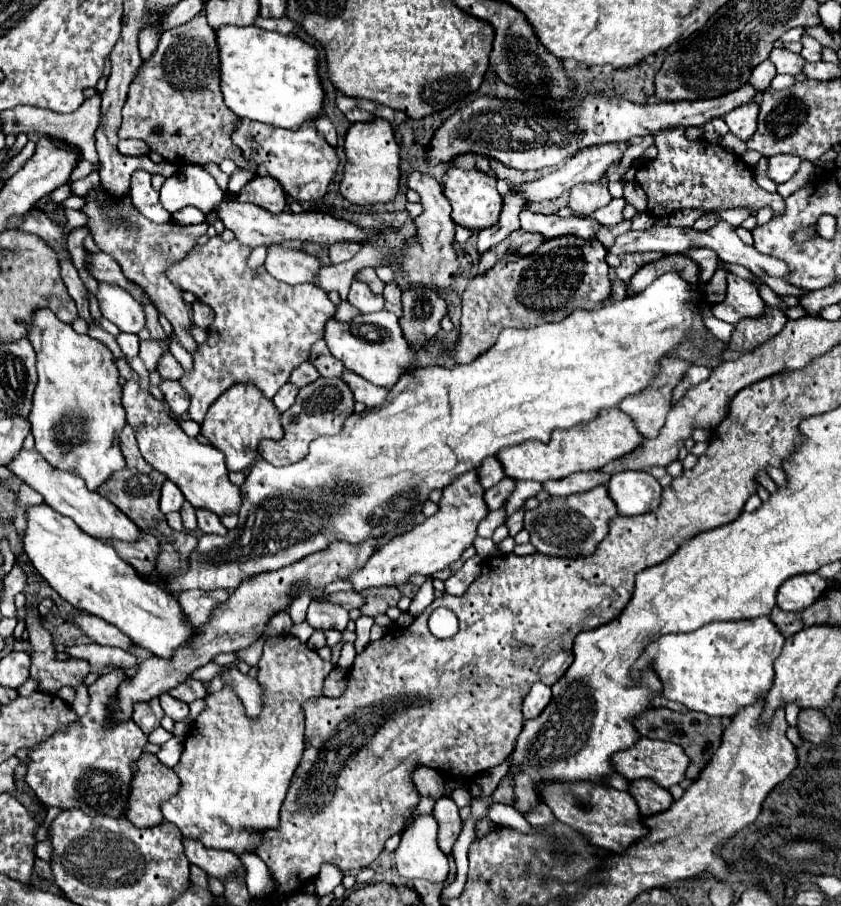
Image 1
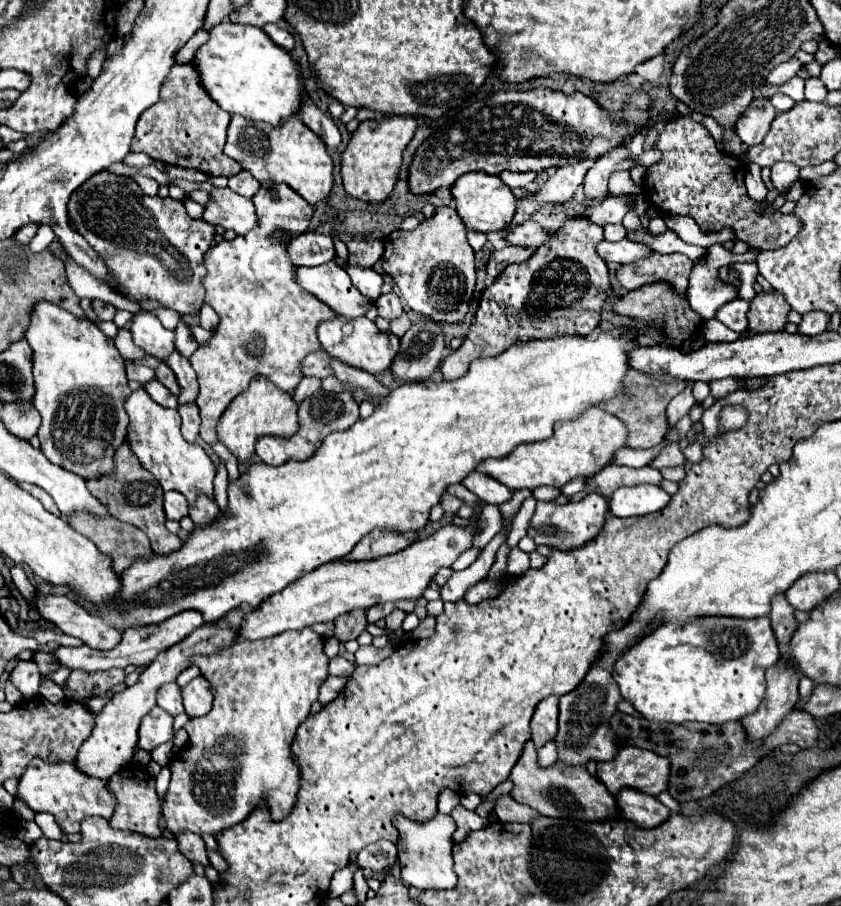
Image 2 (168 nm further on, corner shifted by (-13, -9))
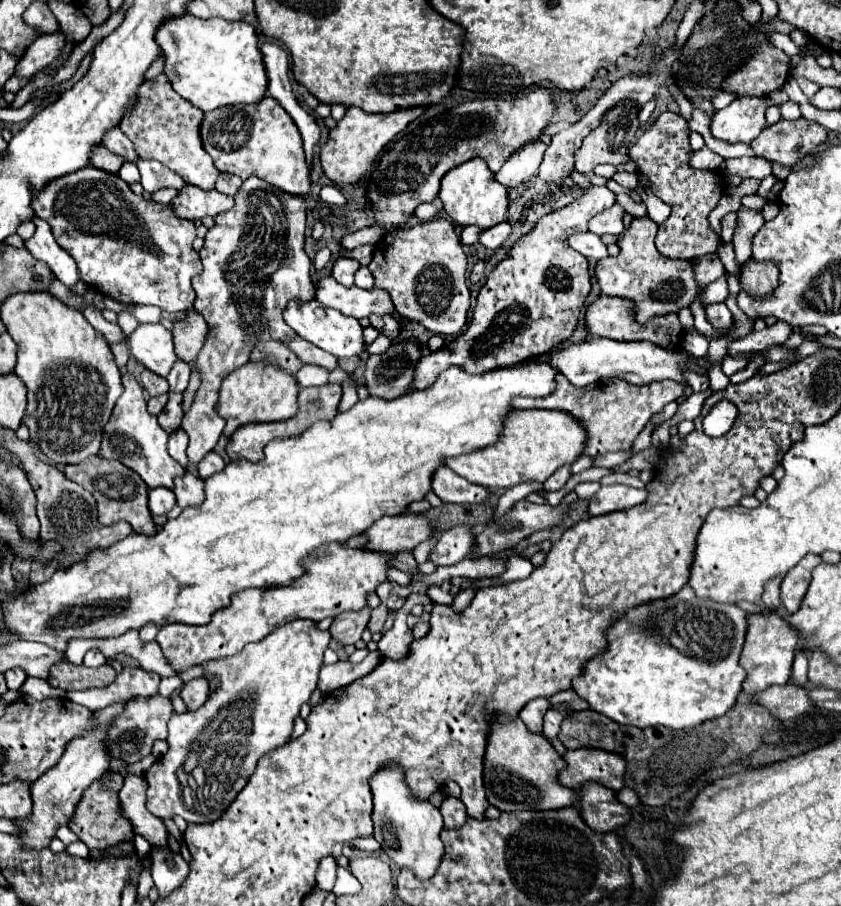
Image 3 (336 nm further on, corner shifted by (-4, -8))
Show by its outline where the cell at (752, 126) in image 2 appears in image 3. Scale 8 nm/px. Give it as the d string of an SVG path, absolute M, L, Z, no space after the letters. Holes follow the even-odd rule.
M775 90L767 96L741 96L727 108L717 110L711 122L711 134L727 142L751 144L767 126L765 110L775 104L787 102L785 90Z

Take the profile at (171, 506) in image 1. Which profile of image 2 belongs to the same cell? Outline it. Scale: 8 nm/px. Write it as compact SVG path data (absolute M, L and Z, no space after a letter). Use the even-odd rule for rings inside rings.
M176 491L164 493L164 513L166 513L166 519L174 519L174 521L180 521L182 517L186 517L188 515L186 497L178 495Z

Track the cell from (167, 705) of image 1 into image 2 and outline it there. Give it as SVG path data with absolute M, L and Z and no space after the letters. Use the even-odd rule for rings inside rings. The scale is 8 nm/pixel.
M166 683L166 687L158 689L158 707L166 709L170 715L184 713L182 705L182 691L176 683Z

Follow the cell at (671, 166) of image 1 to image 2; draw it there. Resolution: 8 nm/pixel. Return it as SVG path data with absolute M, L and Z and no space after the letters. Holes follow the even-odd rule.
M680 115L668 121L660 129L654 147L662 153L662 157L648 169L644 191L648 191L650 203L658 211L688 215L698 223L702 233L718 233L724 225L734 227L738 239L756 249L780 249L798 235L800 219L792 213L782 215L766 209L764 215L758 215L754 211L762 203L756 203L746 195L746 163L738 157L718 151L708 129L696 119Z

